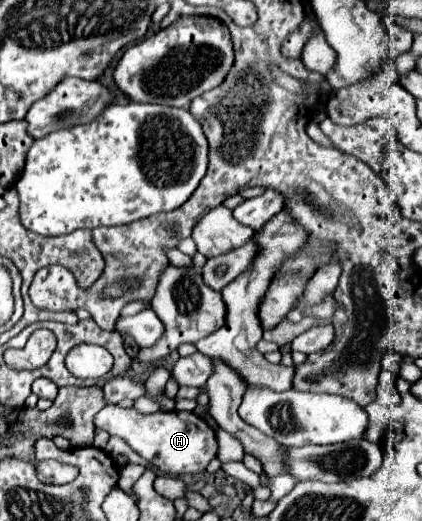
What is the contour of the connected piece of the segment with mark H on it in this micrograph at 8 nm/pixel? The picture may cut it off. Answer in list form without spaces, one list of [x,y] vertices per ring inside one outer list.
[[[107,405],[95,415],[95,427],[105,429],[109,435],[117,435],[127,441],[133,451],[151,461],[155,469],[165,475],[203,473],[209,461],[215,459],[219,451],[215,431],[199,415],[189,411],[143,415],[133,407],[121,409],[117,405]]]

